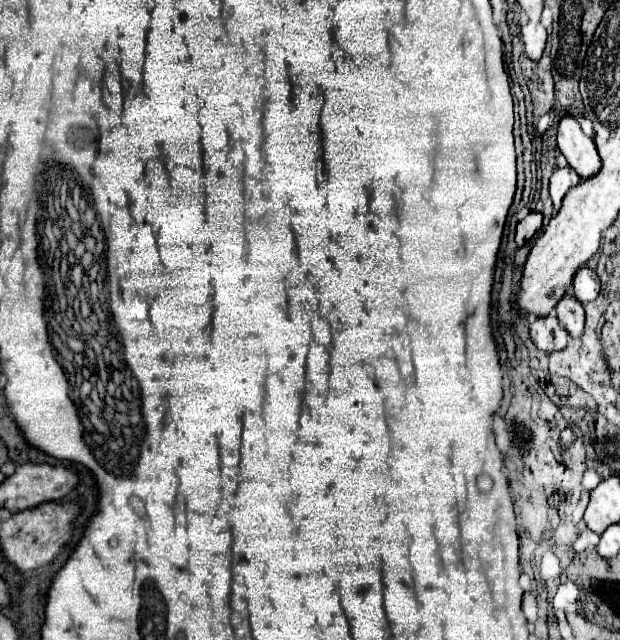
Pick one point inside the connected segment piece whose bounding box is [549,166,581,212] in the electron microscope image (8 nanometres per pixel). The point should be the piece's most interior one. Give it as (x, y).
(563, 179)

